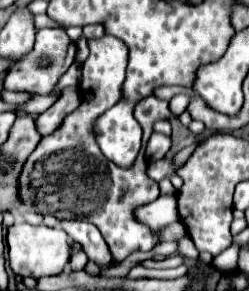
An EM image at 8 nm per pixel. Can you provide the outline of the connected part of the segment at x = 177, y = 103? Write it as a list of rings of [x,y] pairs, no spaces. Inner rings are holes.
[[[176,94],[176,96],[174,96],[174,98],[169,102],[171,112],[174,112],[174,114],[183,113],[188,104],[190,104],[188,100],[190,100],[190,96],[188,96],[188,94]]]

